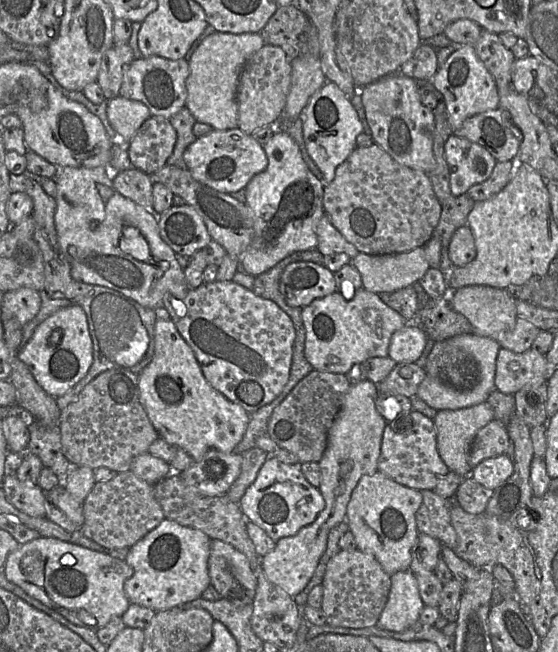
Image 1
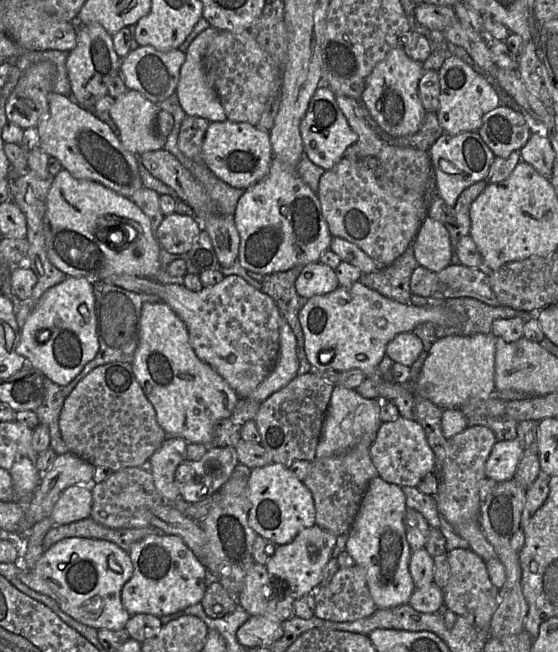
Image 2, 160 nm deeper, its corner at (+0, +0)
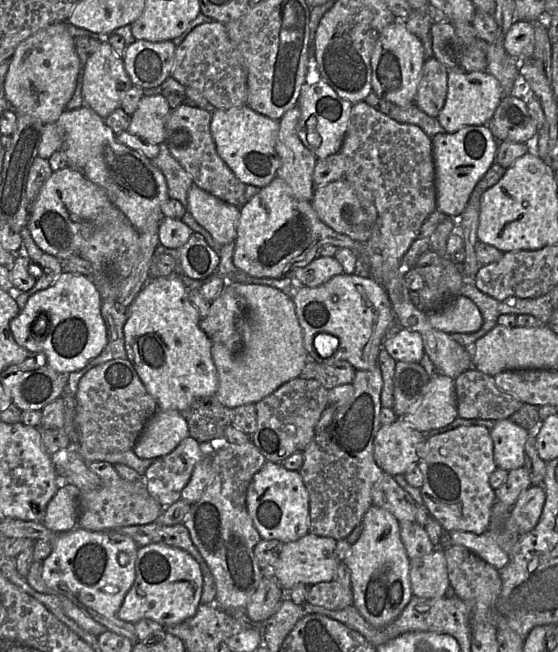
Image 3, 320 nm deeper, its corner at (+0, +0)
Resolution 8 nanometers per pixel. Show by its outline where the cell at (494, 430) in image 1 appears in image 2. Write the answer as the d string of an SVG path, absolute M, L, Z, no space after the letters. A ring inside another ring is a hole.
M468 426L462 432L446 439L445 459L435 494L438 512L485 562L498 557L480 526L482 502L479 499L478 483L486 477L485 463L496 441L493 431L485 426Z

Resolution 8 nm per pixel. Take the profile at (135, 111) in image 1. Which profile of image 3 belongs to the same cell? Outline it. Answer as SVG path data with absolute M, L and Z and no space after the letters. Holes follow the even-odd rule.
M144 94L136 111L131 115L127 131L150 143L161 144L166 139L165 122L170 111L165 96Z

